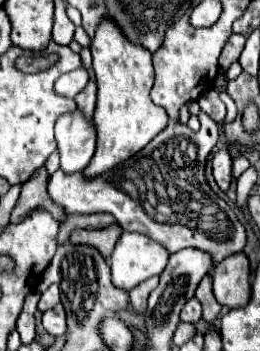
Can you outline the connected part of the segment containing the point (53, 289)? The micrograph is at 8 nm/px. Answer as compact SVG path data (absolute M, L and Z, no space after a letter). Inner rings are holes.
M52 284L40 298L40 304L38 304L38 310L40 312L46 312L50 308L54 308L56 304L60 302L60 286L58 284Z

